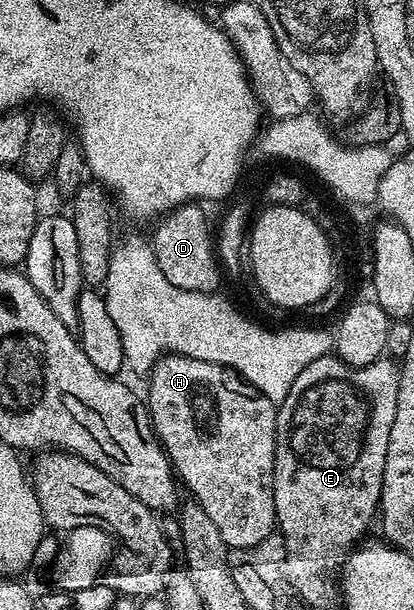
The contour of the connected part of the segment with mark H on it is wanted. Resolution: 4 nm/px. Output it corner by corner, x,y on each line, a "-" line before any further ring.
167,353
159,357
158,362
148,374
148,380
150,380
150,394
145,394
144,401
148,406
150,424
154,436
158,438
162,448
165,449
166,456
170,458
177,480
184,486
185,492
187,489
191,493
189,496
204,509
205,514
212,519
213,523
216,523
221,538
231,550
250,548
250,550
253,550
255,547
261,546
267,540
265,537
270,532
273,534
276,529
276,518
274,516
274,448
276,447
276,431
278,430
278,410
275,402
269,401
256,386
249,385
233,369
227,369
225,365
217,365
204,359
185,357
182,353

